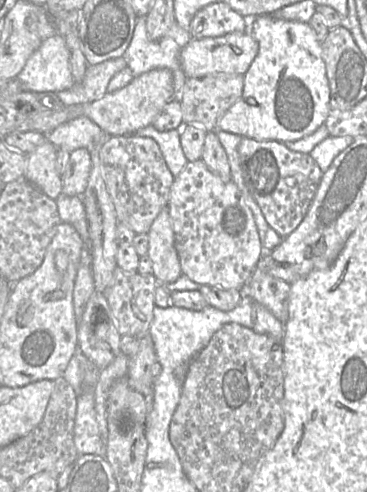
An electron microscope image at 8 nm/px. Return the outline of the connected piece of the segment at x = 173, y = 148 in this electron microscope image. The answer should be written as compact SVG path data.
M152 125L136 131L133 135L153 139L159 146L165 163L174 177L187 164L187 159L180 144L180 130L158 131Z

